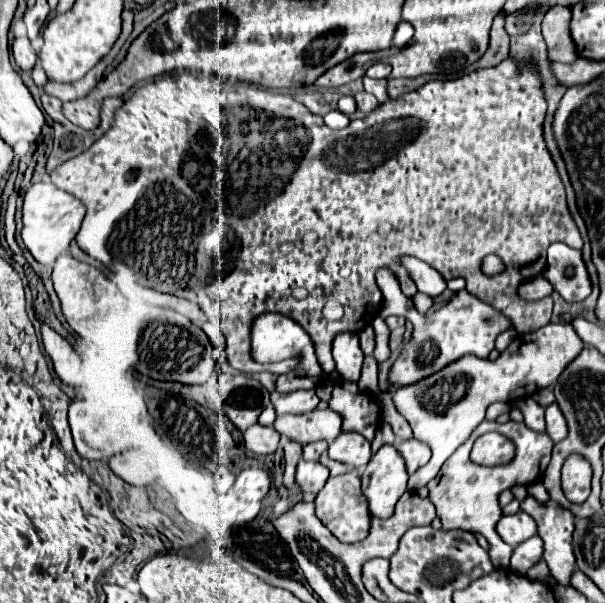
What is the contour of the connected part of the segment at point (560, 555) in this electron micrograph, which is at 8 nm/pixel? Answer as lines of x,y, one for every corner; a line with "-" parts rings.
527,496
525,502
521,502
521,510
537,522
539,536
545,542
543,558
549,566
551,576
559,584
569,586
571,572
575,572
575,554
571,546
575,516
567,508
557,506
553,500
547,504
539,504
531,496

